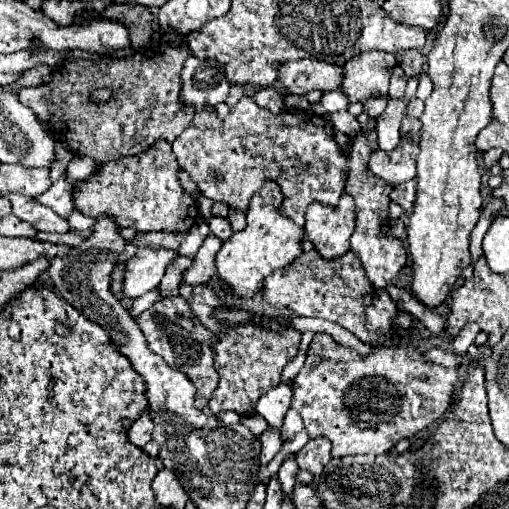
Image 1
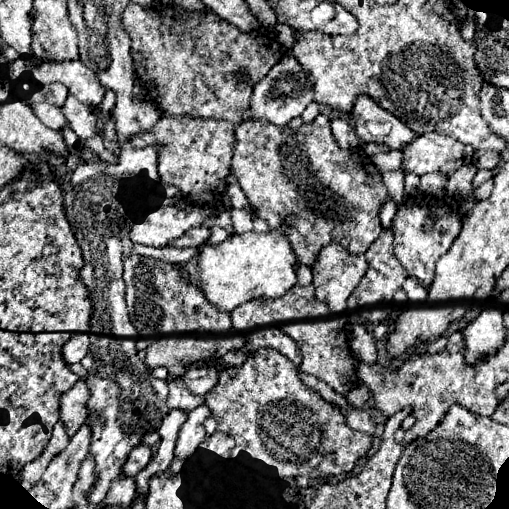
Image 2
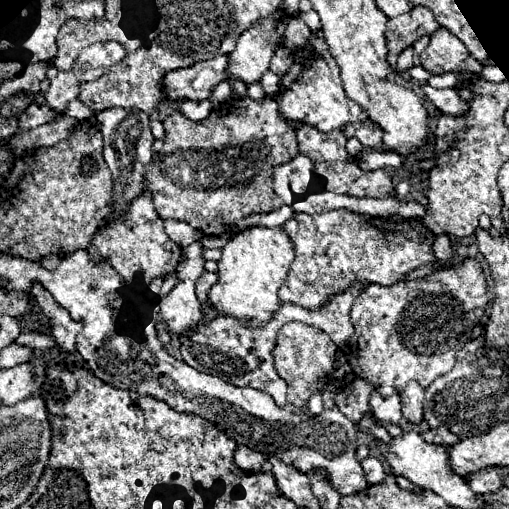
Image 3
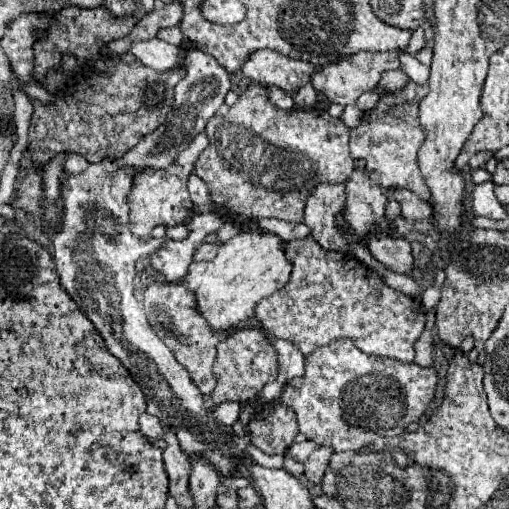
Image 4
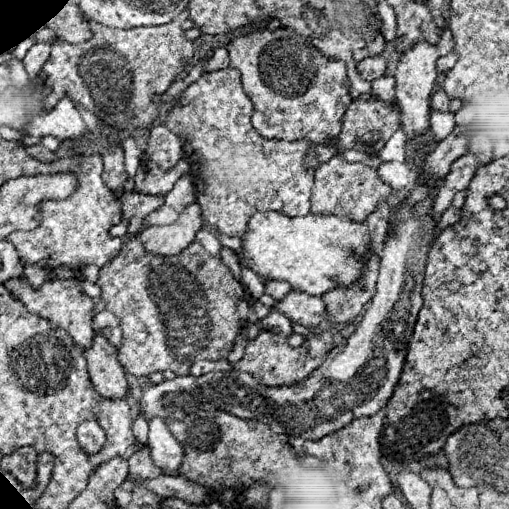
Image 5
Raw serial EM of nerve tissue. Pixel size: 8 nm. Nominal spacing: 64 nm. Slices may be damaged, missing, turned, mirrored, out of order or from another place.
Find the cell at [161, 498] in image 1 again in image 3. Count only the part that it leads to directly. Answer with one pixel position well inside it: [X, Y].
[294, 484]

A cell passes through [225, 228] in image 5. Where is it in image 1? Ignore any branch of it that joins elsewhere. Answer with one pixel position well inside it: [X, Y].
[337, 289]

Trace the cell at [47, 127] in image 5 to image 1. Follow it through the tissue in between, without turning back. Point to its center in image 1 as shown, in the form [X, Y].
[506, 242]

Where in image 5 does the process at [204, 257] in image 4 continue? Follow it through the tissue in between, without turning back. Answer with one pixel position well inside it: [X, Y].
[278, 289]

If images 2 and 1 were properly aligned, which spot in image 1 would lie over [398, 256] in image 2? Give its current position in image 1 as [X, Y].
[376, 177]

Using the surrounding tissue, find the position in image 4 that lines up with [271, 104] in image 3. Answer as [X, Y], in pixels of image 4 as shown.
[343, 132]

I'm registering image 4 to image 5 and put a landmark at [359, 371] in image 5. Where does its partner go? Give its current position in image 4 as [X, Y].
[98, 256]

